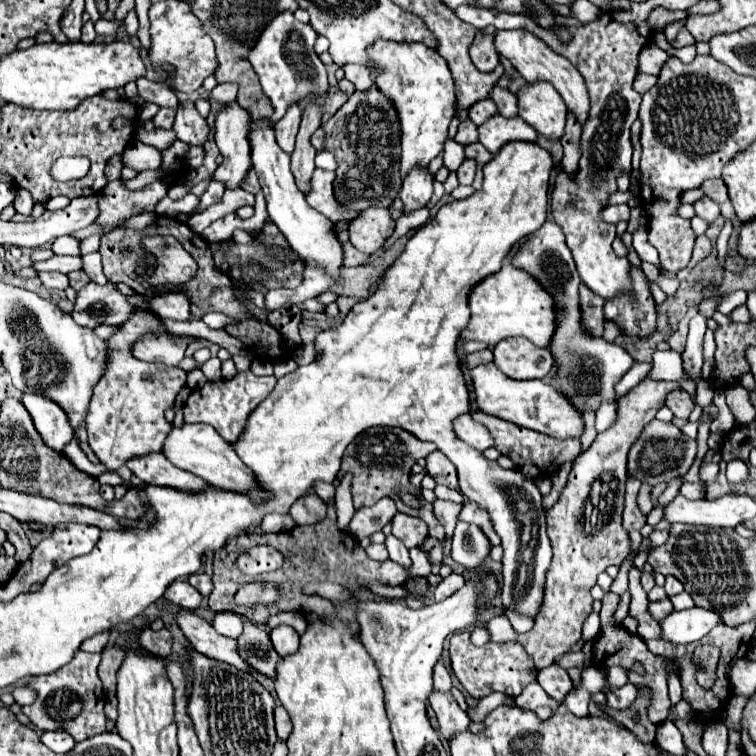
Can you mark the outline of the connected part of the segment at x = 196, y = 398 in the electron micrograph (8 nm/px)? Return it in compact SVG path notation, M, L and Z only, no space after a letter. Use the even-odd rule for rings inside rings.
M240 372L230 380L220 380L220 382L206 382L202 388L194 390L190 394L190 400L186 400L182 414L184 422L204 422L216 428L220 436L226 442L234 442L238 434L242 432L248 414L254 410L258 402L262 402L274 388L276 378L274 376L254 376L252 372Z

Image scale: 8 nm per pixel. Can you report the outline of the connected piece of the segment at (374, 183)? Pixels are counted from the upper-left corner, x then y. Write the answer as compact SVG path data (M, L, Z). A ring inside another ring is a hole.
M376 86L366 92L354 92L348 102L322 126L326 126L326 150L336 156L336 180L334 180L334 196L336 200L348 210L366 210L370 206L390 206L392 200L398 196L402 186L400 180L400 126L398 116L390 100L382 96Z

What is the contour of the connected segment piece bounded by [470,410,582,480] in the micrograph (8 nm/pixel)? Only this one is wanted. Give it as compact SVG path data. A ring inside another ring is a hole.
M472 410L470 414L472 414L472 418L474 418L476 422L480 422L480 424L484 424L484 426L488 428L488 432L490 432L492 438L494 438L494 448L496 448L500 454L508 456L508 458L514 462L514 466L520 470L520 474L526 476L526 478L530 478L530 480L538 480L538 478L542 478L542 476L552 476L552 474L556 474L558 468L560 468L564 462L576 458L576 454L580 454L580 450L582 450L580 438L578 438L578 440L554 440L554 438L550 438L550 436L542 436L540 432L528 430L528 428L520 428L520 426L516 426L516 424L512 424L512 422L506 422L506 420L488 416L488 414L480 412L480 410Z

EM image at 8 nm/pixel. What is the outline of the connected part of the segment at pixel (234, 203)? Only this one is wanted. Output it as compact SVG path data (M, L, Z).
M226 190L222 200L230 208L230 212L234 212L240 206L254 206L254 194L246 190Z

